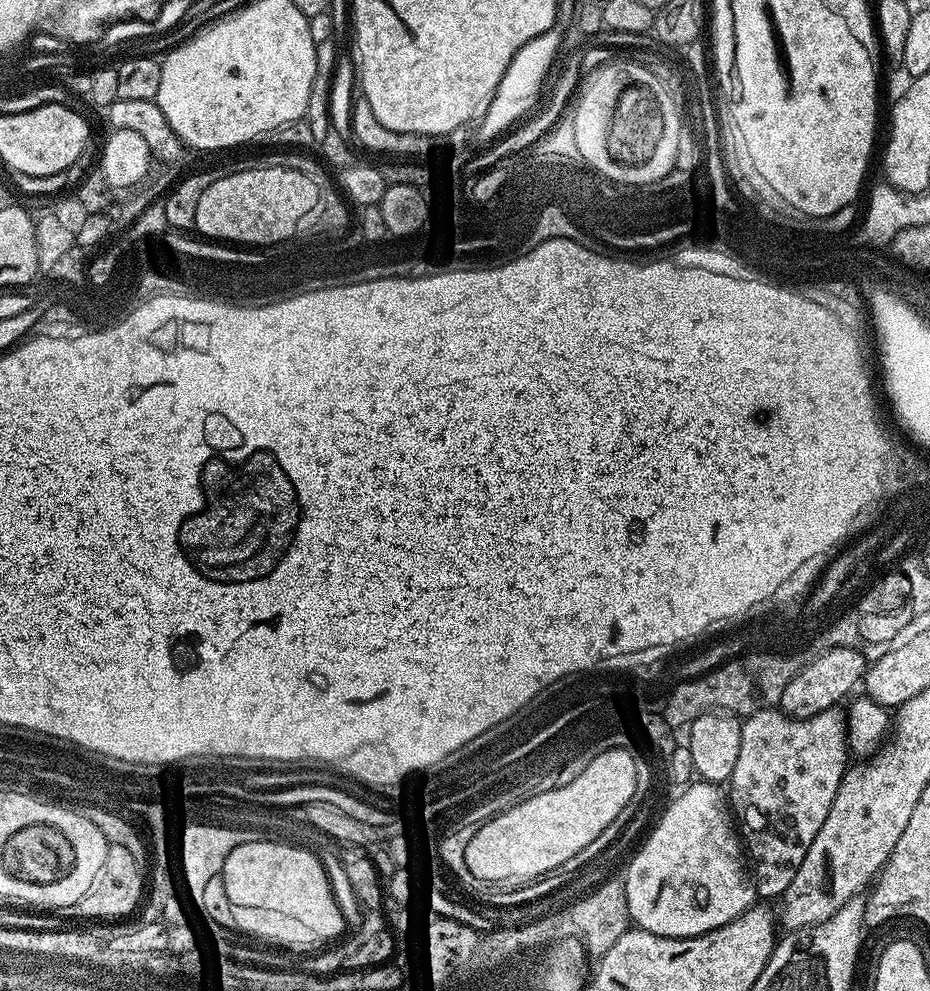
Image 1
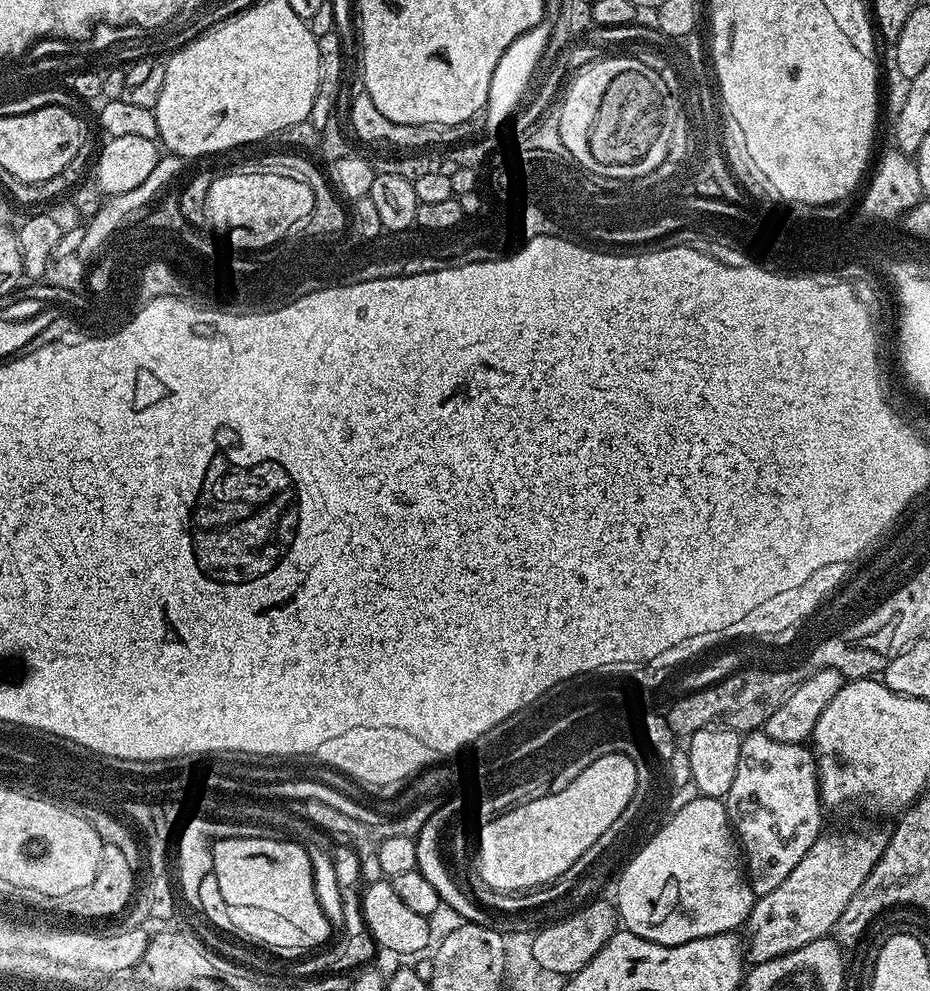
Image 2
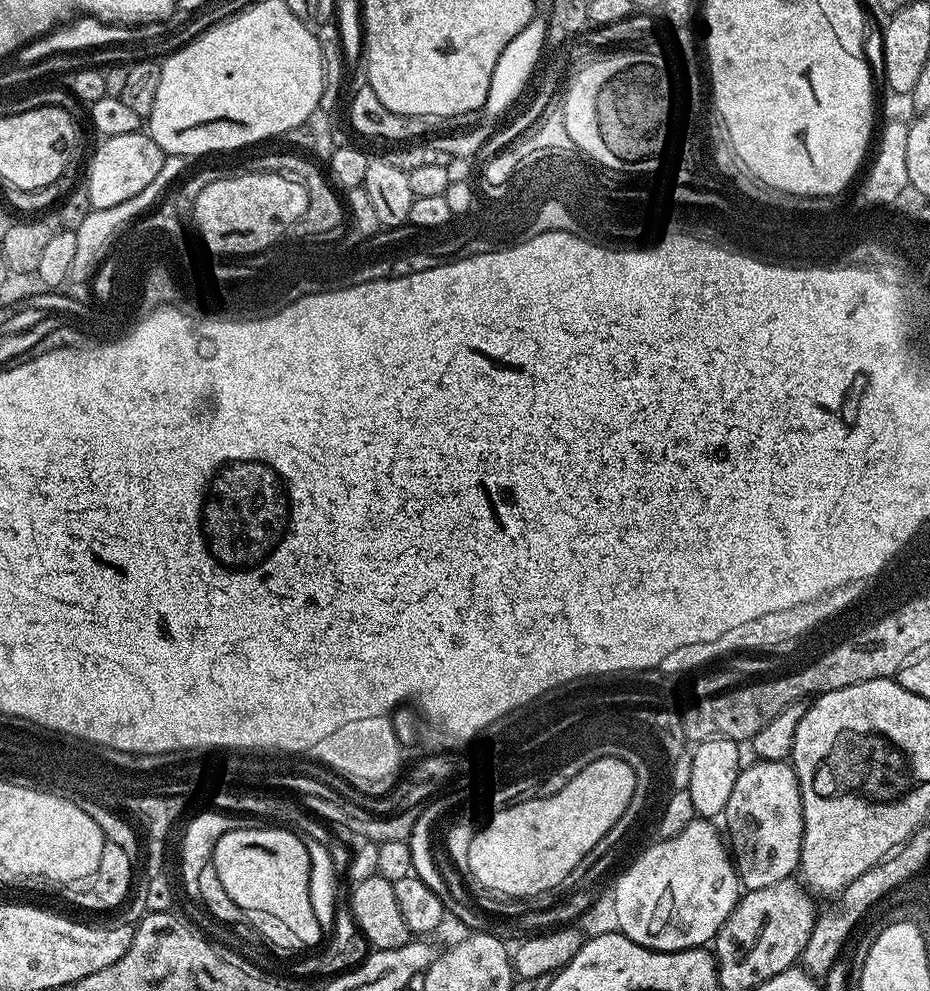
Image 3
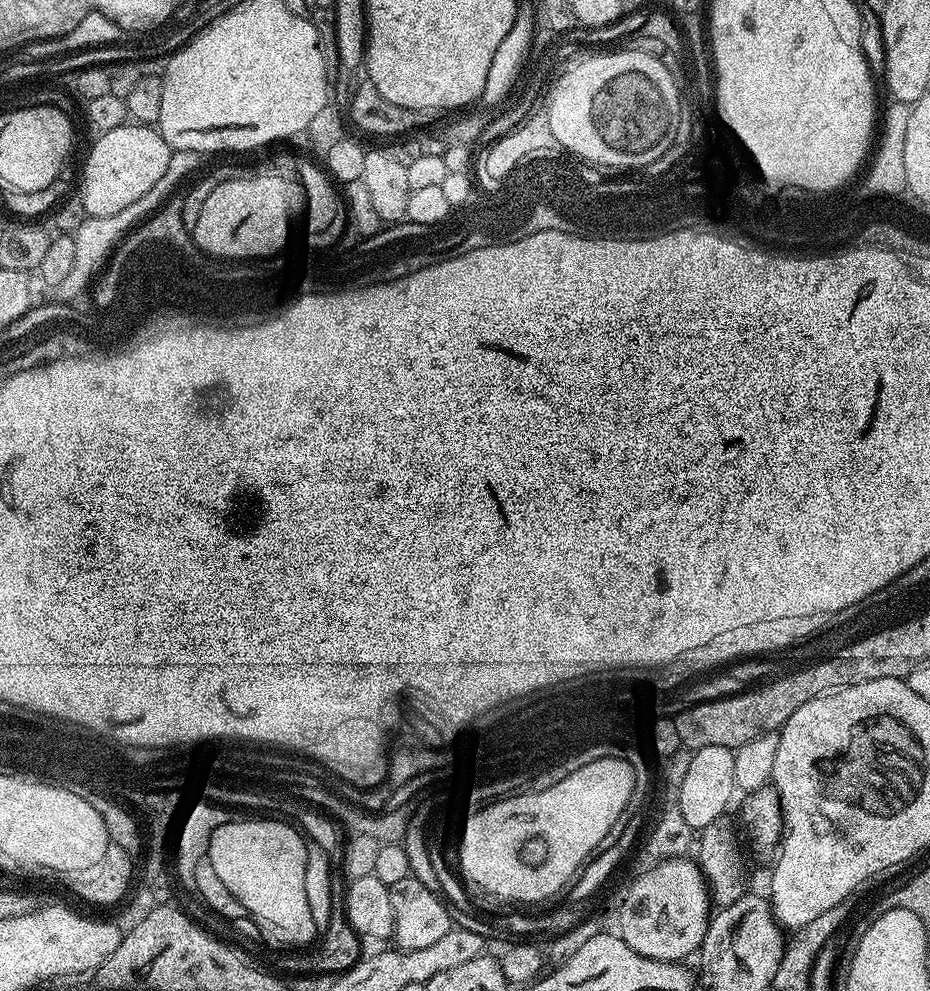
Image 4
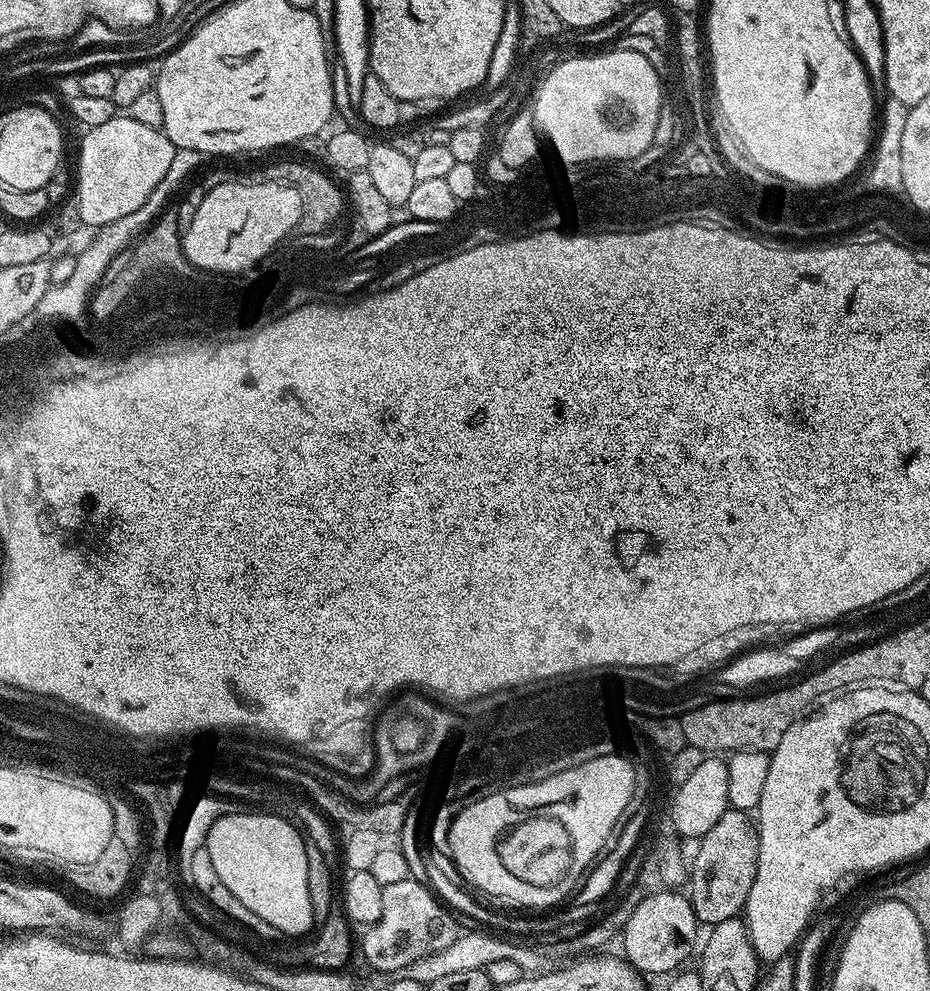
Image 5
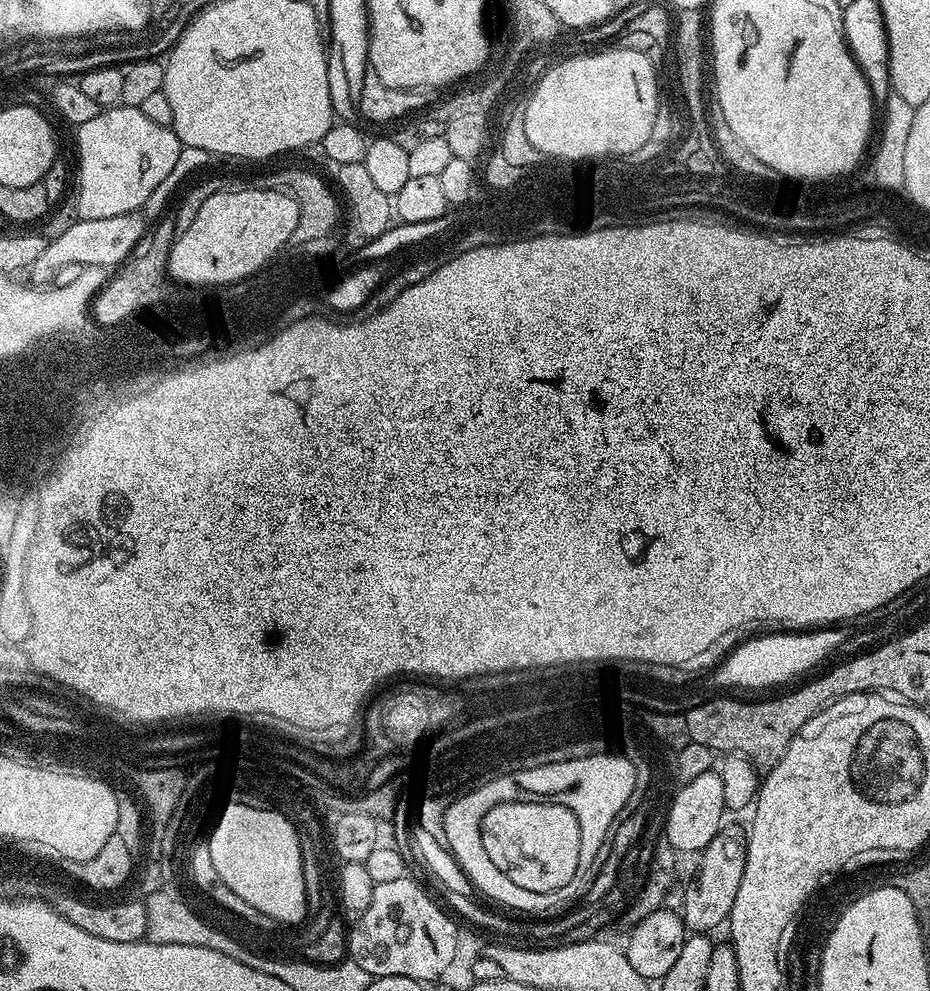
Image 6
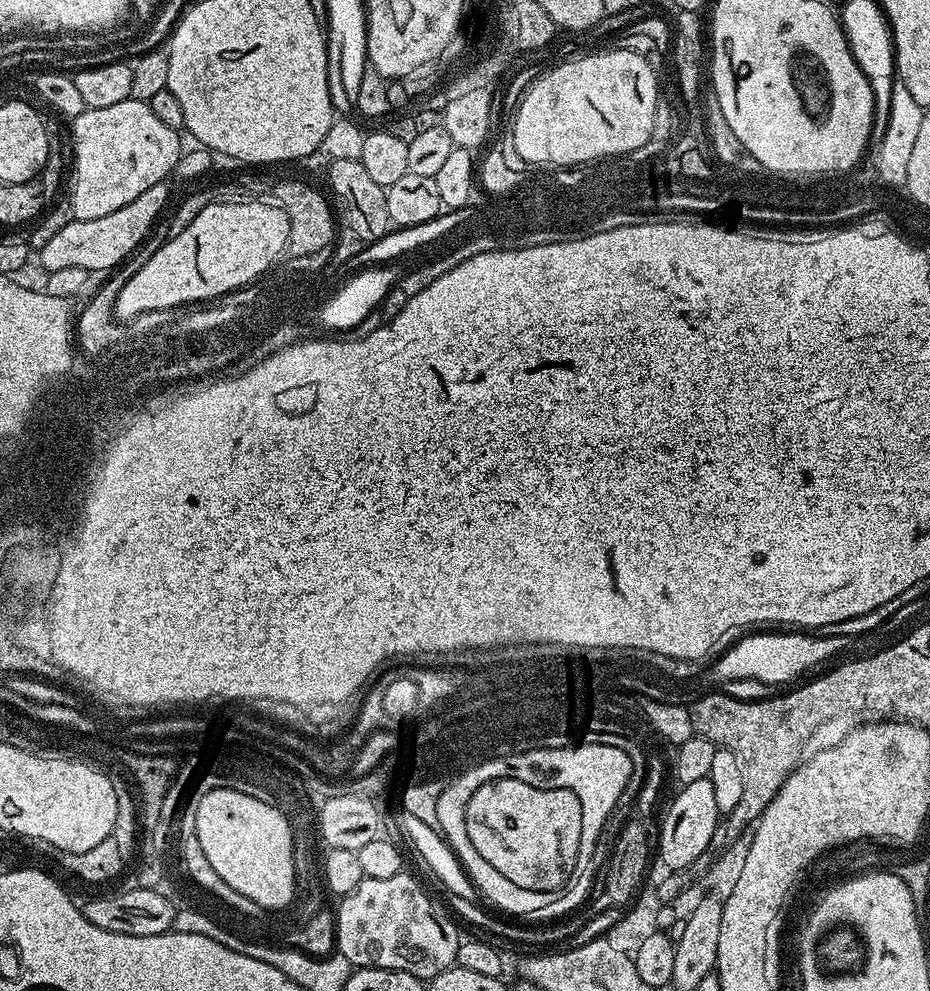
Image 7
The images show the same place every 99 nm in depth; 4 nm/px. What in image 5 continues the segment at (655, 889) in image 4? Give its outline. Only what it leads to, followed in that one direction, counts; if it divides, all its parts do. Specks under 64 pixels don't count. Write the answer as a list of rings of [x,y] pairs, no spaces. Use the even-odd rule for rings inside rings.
[[[671,890],[653,892],[640,901],[638,908],[630,914],[622,935],[623,955],[629,964],[641,974],[648,972],[668,972],[672,974],[692,952],[692,943],[696,940],[695,912],[689,897],[683,891]]]

